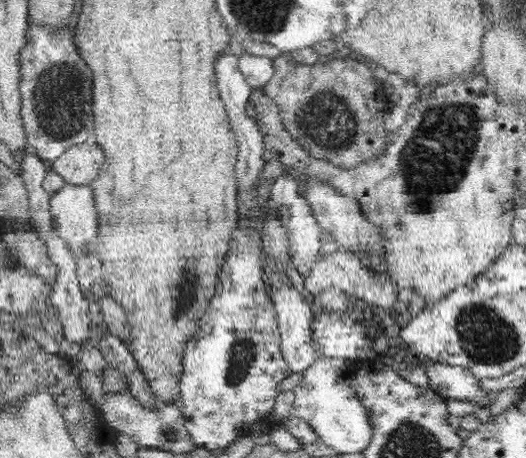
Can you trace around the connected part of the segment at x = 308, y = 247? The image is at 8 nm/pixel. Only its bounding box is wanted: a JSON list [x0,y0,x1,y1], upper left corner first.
[270,167,323,280]

